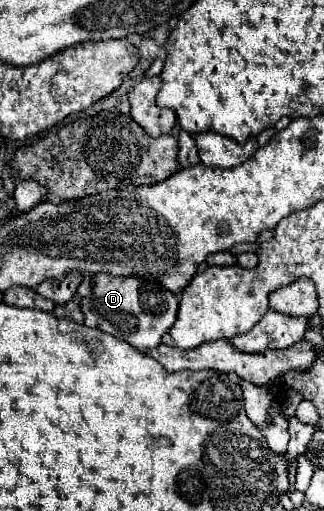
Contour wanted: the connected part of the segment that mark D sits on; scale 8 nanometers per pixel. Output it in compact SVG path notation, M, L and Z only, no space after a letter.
M98 273L90 295L82 297L80 309L84 313L84 325L96 327L116 339L130 343L136 349L156 349L162 343L162 335L170 331L178 313L178 297L164 289L160 283L150 283L140 277L116 277Z

